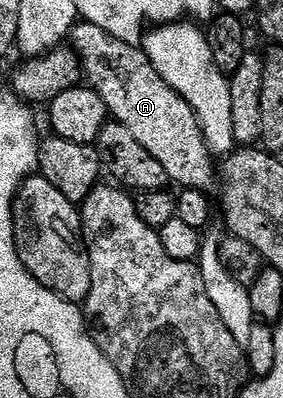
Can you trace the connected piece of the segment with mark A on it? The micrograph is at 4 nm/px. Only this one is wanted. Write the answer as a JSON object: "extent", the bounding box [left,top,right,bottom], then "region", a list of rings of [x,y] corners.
{"extent":[70,23,214,190],"region":[[[87,23],[77,24],[70,37],[76,40],[74,52],[80,58],[83,76],[102,99],[111,120],[126,126],[134,139],[162,163],[173,186],[210,190],[214,157],[202,139],[196,112],[167,85],[158,71],[154,71],[143,48],[122,43],[102,31],[102,27]]]}

